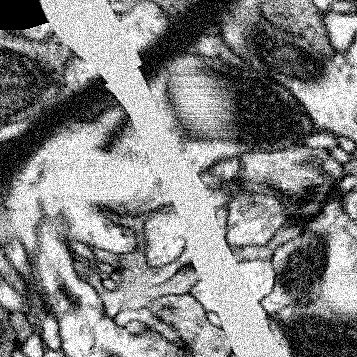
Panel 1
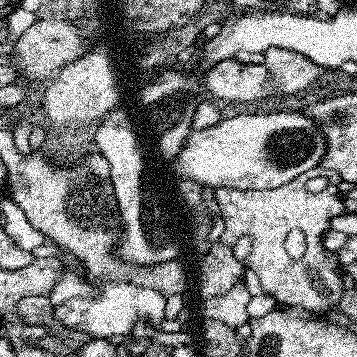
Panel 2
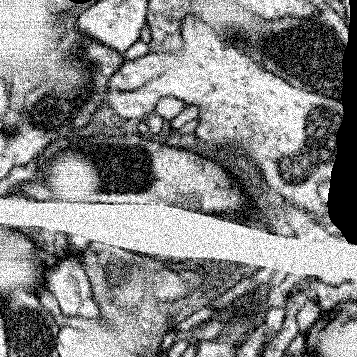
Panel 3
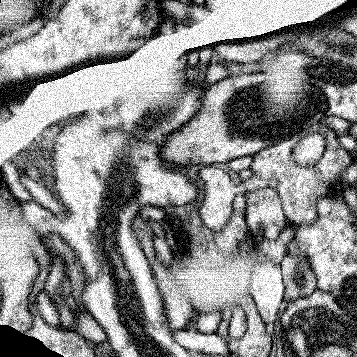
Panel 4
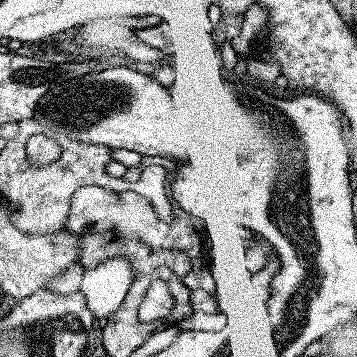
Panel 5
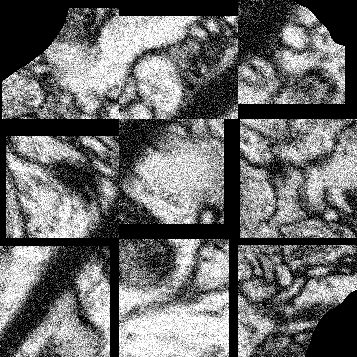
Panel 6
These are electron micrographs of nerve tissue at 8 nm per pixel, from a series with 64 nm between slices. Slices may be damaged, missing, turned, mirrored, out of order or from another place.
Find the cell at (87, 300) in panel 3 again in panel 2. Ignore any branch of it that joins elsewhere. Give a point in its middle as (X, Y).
(243, 247)

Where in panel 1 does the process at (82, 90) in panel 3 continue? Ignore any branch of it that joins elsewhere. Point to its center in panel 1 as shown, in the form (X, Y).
(348, 98)

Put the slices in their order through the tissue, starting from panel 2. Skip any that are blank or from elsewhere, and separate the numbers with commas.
2, 6, 5, 4, 1, 3

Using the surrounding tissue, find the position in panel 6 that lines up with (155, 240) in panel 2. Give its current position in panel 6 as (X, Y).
(144, 269)

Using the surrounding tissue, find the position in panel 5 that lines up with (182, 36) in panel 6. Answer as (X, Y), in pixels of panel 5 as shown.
(31, 36)

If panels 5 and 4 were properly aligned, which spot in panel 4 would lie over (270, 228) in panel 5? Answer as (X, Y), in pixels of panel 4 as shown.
(140, 203)

